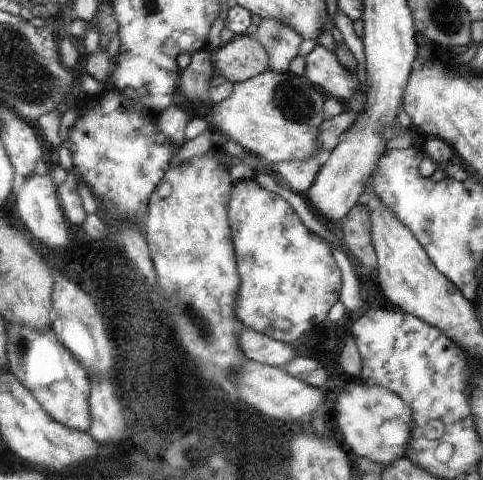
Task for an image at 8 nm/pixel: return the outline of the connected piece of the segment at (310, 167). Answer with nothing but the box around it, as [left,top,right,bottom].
[274,156,320,197]

